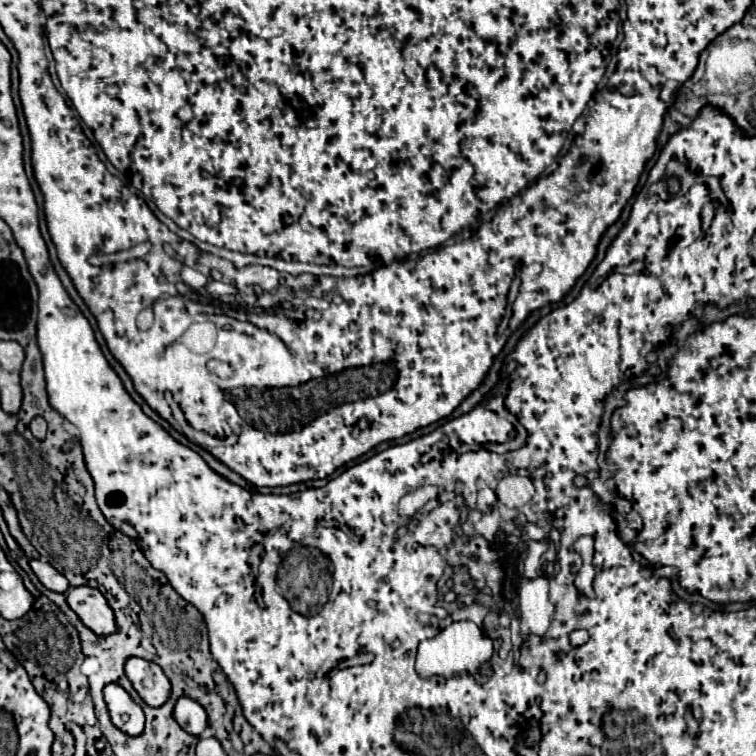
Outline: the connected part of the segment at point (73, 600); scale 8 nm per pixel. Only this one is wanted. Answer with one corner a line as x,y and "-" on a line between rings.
73,587
67,593
67,603
93,633
111,635
117,631
115,613
99,589

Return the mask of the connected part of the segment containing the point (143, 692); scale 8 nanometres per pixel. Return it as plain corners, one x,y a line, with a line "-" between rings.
129,659
125,663
125,675
149,707
161,707
167,703
171,683
159,665
145,659

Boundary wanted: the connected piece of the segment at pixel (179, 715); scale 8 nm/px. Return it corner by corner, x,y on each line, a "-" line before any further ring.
181,697
181,699
177,701
173,715
175,715
177,723
179,723
187,733
191,733
191,735
195,735
195,737
199,737
199,735
207,729
207,725
209,725
209,723
207,723
207,713
205,713
205,709
203,709
197,701
193,701
193,699
189,699
189,697

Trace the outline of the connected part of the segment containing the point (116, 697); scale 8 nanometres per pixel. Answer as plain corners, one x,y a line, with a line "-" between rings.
113,683
107,685
103,693
113,725
131,737
141,735
145,729
145,715
141,707
129,697
129,693

